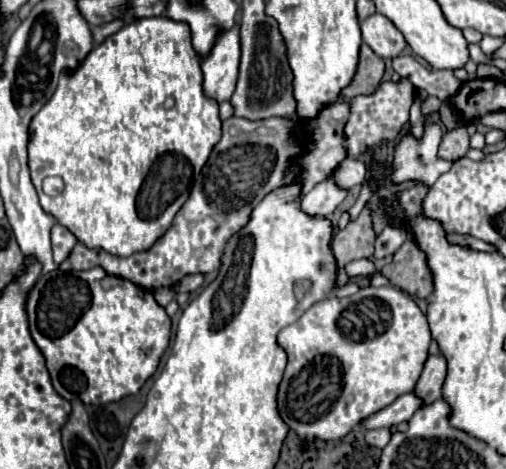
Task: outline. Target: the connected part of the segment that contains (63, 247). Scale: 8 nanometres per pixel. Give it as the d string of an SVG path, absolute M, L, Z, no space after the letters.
M56 222L52 226L52 254L54 254L54 262L62 264L68 258L68 254L72 252L74 244L76 244L76 236L68 228L64 228L64 226L60 226Z

